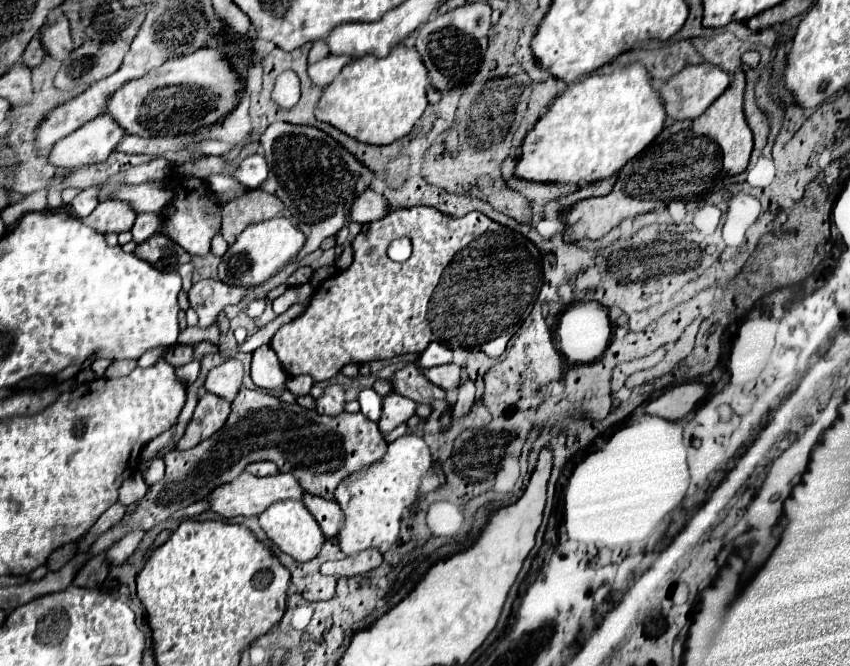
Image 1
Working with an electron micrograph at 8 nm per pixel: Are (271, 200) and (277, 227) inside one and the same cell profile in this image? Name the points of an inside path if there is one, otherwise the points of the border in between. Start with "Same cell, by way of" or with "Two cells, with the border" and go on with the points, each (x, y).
Two cells, with the border (229, 245), (232, 245), (249, 225), (267, 221), (267, 219), (272, 219), (280, 213), (285, 213)

